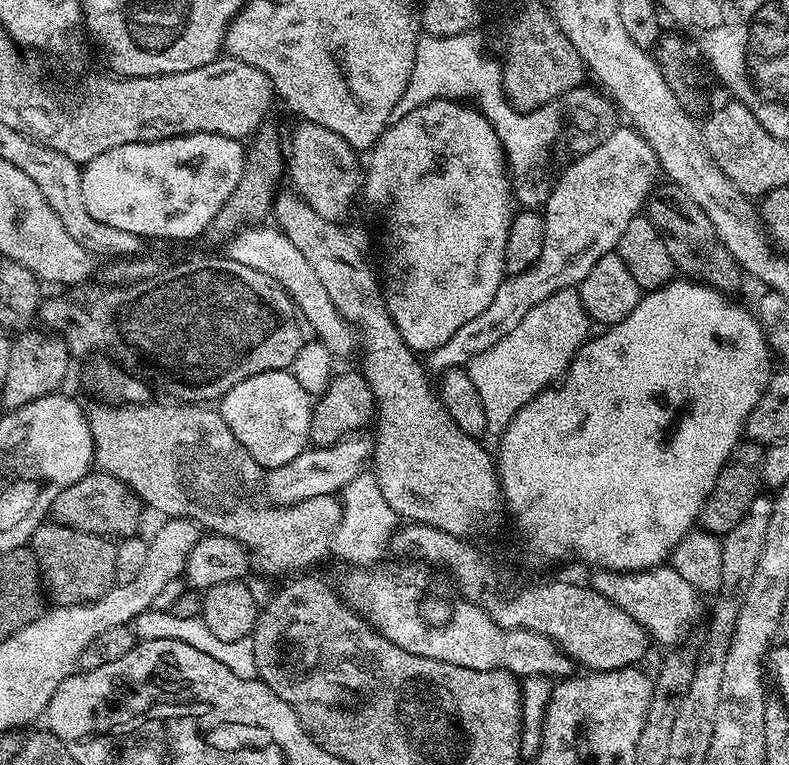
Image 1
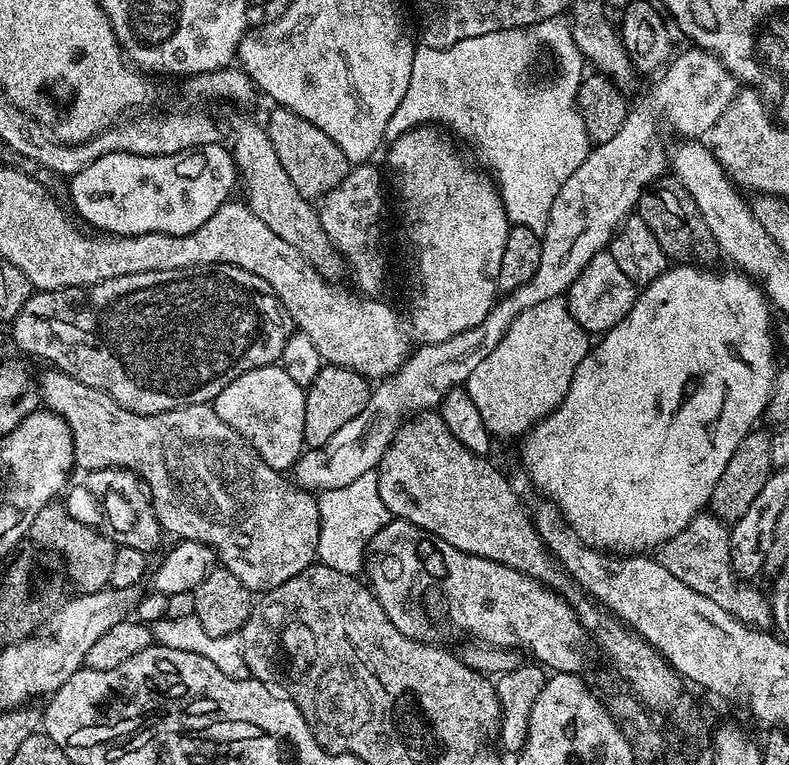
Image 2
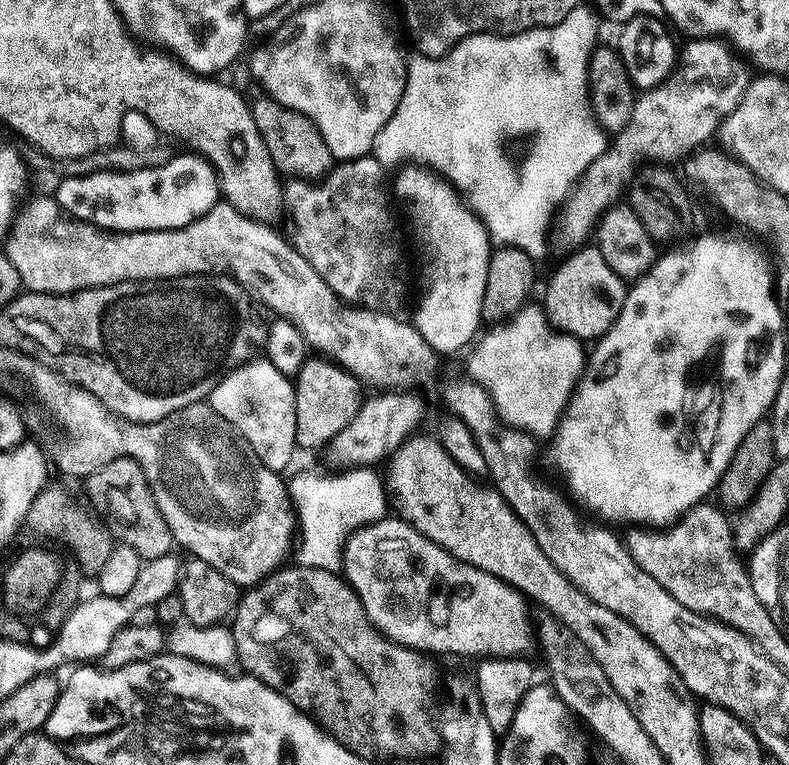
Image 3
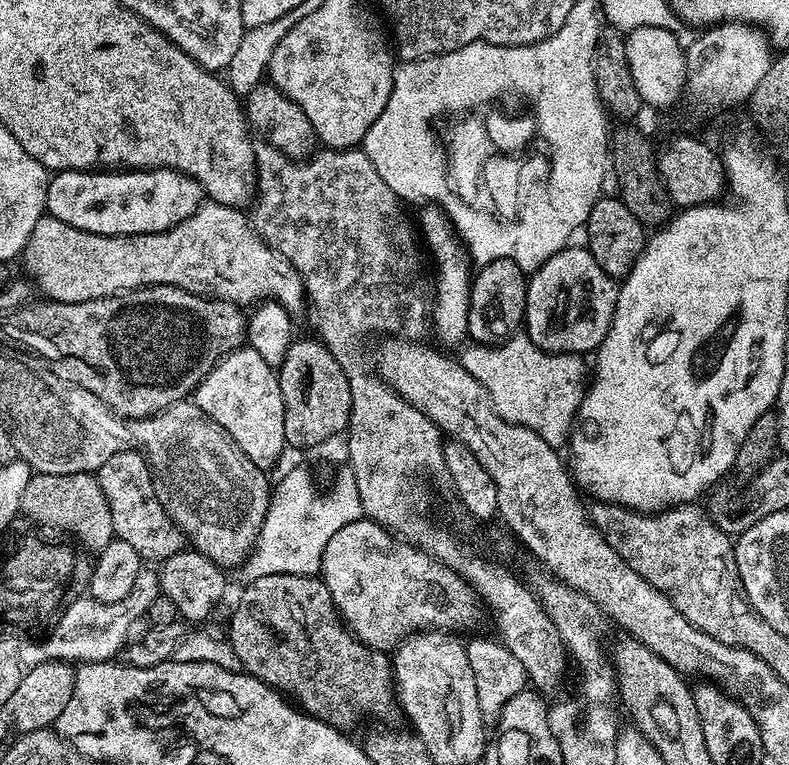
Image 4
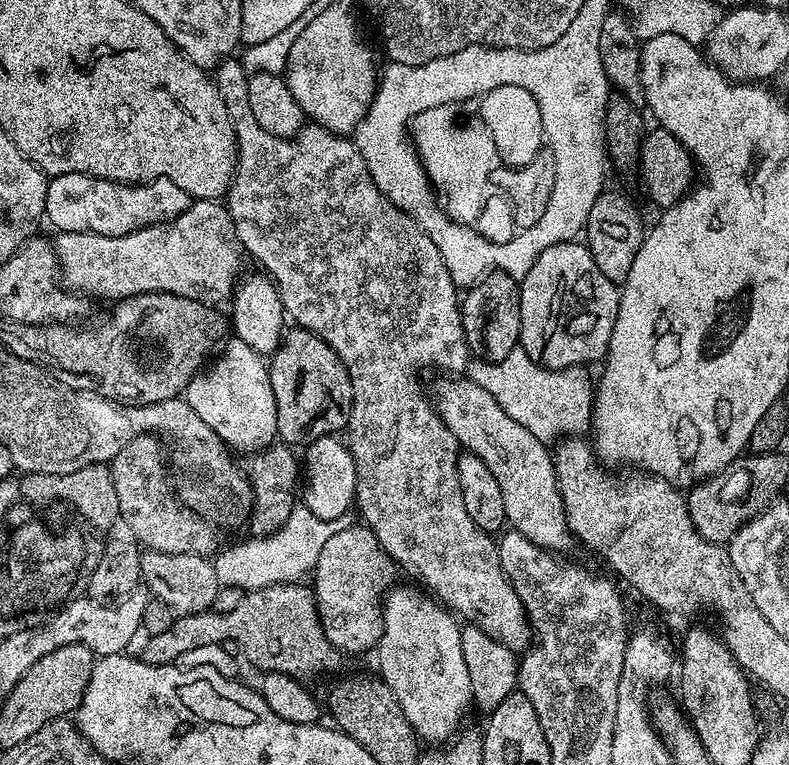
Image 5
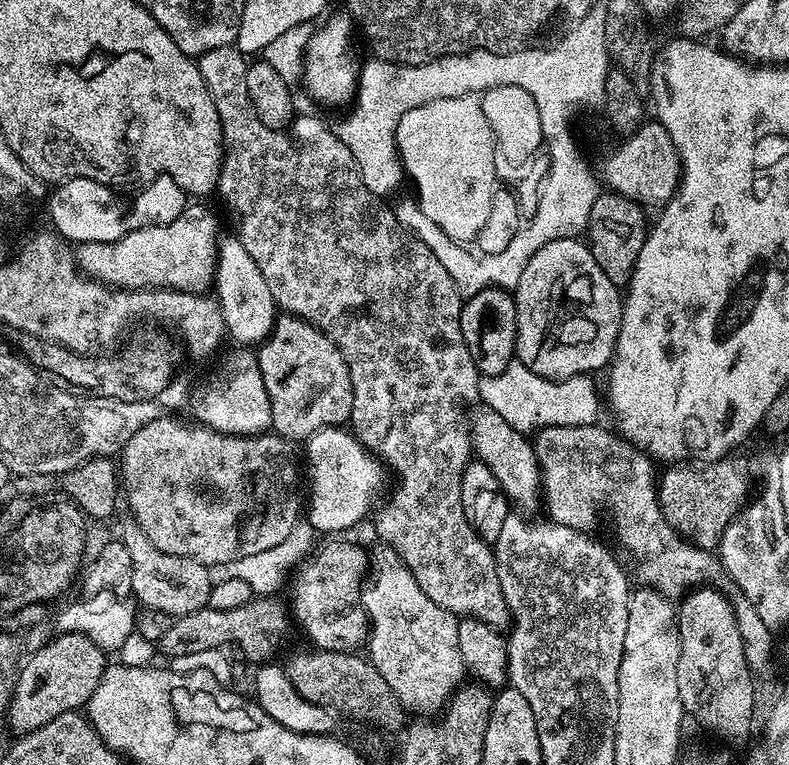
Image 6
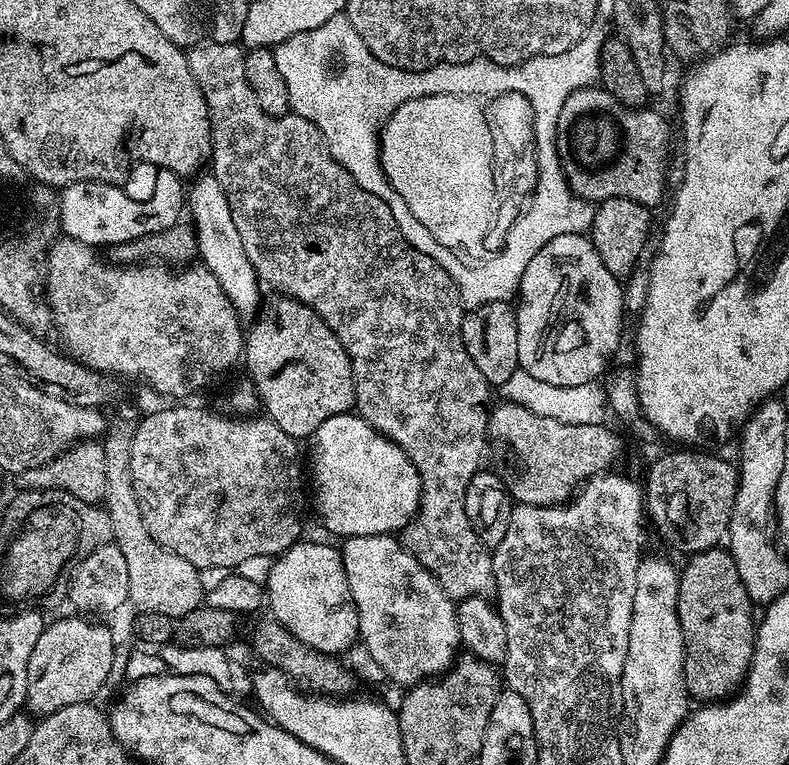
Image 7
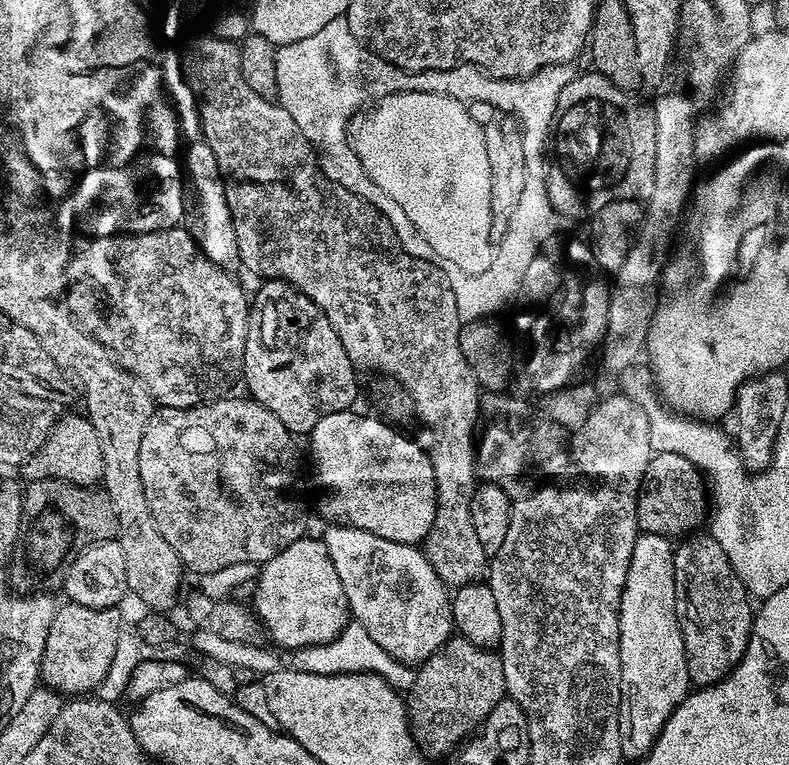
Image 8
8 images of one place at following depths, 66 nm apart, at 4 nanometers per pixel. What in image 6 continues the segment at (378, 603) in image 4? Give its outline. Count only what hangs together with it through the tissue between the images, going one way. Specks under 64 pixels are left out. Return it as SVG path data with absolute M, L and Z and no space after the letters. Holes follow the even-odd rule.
M332 538L325 548L317 547L307 558L300 561L291 577L292 582L292 604L290 603L290 612L300 623L300 628L308 632L308 636L313 640L311 642L321 652L336 651L355 653L360 644L363 645L369 638L369 621L368 616L363 610L351 612L350 609L357 607L362 585L366 579L366 573L370 567L370 556L367 556L362 549L350 541L348 538Z

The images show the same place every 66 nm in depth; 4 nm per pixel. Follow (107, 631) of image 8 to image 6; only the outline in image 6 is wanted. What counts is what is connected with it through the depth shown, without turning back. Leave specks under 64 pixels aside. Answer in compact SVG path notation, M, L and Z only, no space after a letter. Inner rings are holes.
M62 632L35 649L32 657L23 661L16 678L16 689L8 703L8 724L16 734L25 734L54 722L58 714L75 712L87 705L98 690L98 682L106 667L105 649L98 647L88 636L78 632Z

